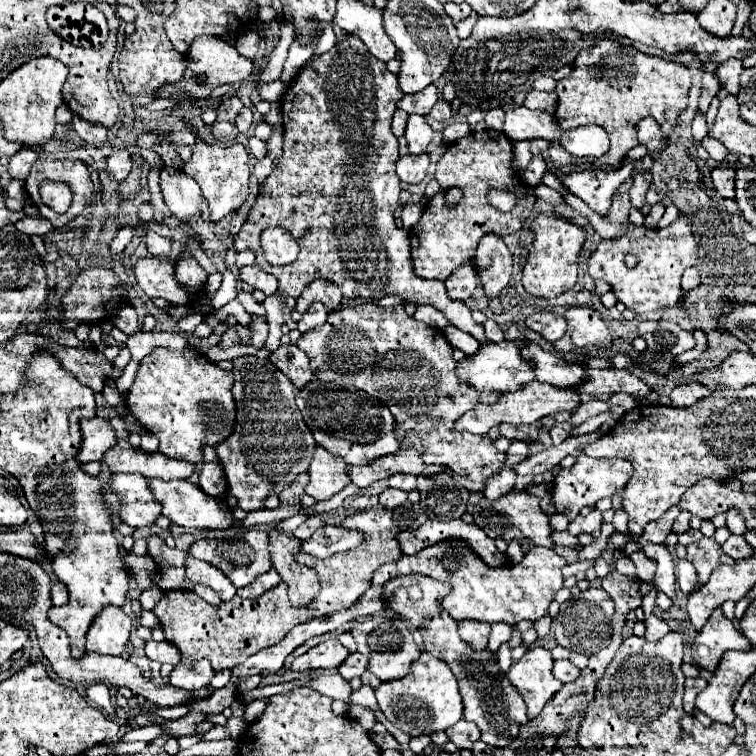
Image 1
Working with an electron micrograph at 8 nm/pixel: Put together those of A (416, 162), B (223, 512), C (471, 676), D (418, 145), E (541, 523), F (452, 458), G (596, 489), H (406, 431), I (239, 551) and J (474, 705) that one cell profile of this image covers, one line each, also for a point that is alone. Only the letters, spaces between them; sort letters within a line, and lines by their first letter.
A
B
C J
D
E
F H
G
I

